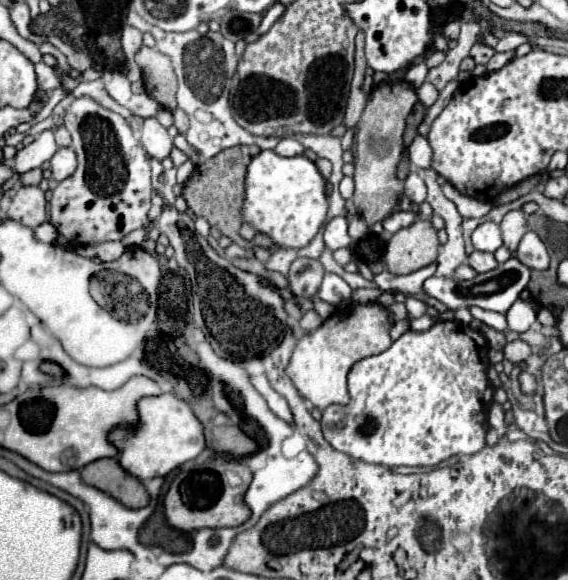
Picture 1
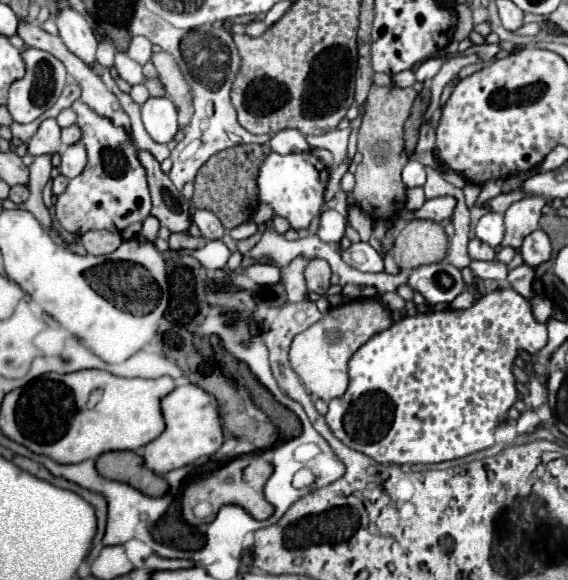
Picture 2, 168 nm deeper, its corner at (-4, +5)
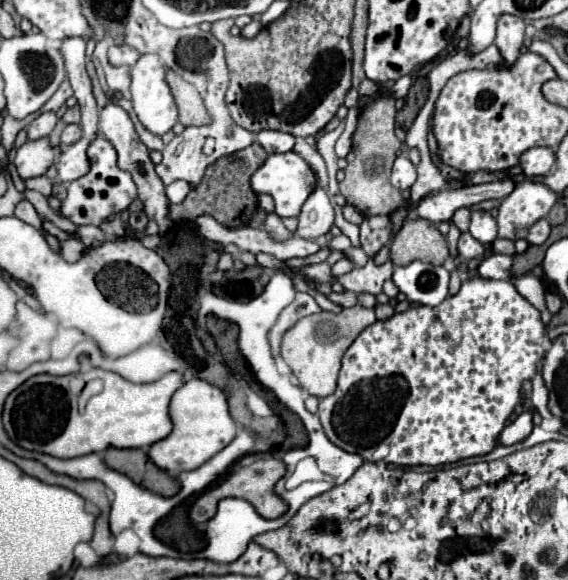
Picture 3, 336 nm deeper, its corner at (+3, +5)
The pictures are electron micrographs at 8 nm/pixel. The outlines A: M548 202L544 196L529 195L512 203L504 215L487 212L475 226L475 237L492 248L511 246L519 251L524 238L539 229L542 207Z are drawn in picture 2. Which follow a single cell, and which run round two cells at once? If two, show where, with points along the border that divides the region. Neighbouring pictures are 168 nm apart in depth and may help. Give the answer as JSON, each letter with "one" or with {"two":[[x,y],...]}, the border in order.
{"A":{"two":[[503,215],[504,234],[500,242],[501,245]]}}

